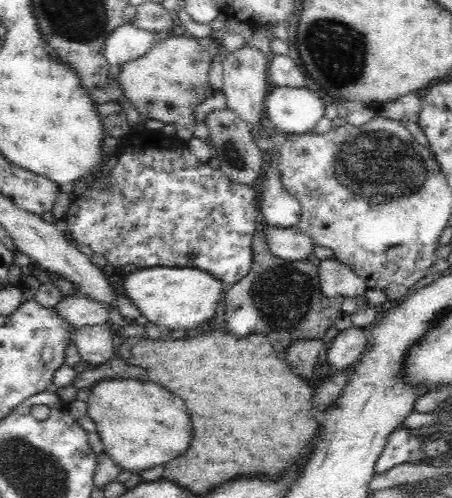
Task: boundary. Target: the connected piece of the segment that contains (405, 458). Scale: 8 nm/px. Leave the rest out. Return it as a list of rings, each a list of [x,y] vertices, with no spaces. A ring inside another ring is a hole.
[[[397,427],[396,432],[390,434],[382,454],[374,464],[374,474],[382,474],[404,462],[420,464],[426,460],[427,456],[422,452],[422,444],[426,442],[426,438],[428,436],[412,436],[408,428]]]

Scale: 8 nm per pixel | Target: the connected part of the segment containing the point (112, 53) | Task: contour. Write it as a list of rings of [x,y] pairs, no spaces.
[[[126,21],[110,32],[104,42],[102,55],[108,66],[123,65],[142,58],[152,46],[162,42],[166,35],[142,30]]]

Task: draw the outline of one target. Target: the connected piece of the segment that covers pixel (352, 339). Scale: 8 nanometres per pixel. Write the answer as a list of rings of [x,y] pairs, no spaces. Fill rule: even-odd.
[[[351,327],[340,333],[328,345],[328,363],[336,371],[349,369],[362,356],[367,345],[368,329]]]

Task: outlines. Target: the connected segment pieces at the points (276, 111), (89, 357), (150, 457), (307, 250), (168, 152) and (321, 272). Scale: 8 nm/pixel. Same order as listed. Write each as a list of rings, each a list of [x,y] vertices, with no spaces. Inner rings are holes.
[[[276,86],[266,100],[265,117],[278,132],[288,135],[310,133],[325,114],[322,96],[308,88]]]
[[[99,325],[75,328],[72,342],[76,345],[82,361],[92,366],[98,366],[112,358],[116,353],[119,340],[113,336],[113,330],[108,325]]]
[[[108,378],[92,386],[87,415],[96,423],[104,452],[123,470],[136,473],[182,456],[192,440],[192,422],[180,396],[154,382]]]
[[[297,226],[292,228],[266,227],[266,236],[270,251],[278,258],[289,262],[307,262],[306,258],[313,254],[313,240],[309,234],[302,232]]]
[[[135,127],[129,130],[129,134],[125,135],[120,147],[114,152],[118,157],[118,162],[110,171],[113,172],[113,184],[106,192],[98,190],[90,190],[77,196],[67,210],[63,219],[67,222],[67,234],[71,241],[76,243],[80,248],[86,250],[88,253],[103,254],[107,260],[107,265],[111,268],[122,267],[125,265],[134,264],[138,269],[152,268],[152,267],[178,267],[178,268],[201,268],[206,269],[206,272],[213,273],[218,280],[222,281],[226,291],[228,291],[233,284],[241,281],[247,277],[251,272],[253,260],[252,241],[254,232],[257,227],[261,225],[260,220],[260,192],[258,192],[255,185],[245,185],[233,181],[221,169],[214,169],[208,165],[208,162],[198,160],[187,147],[187,141],[180,140],[177,136],[167,136],[161,132],[144,132],[144,130]],[[190,252],[196,252],[196,255],[190,257]]]
[[[330,258],[320,260],[317,269],[323,296],[342,296],[363,302],[369,287],[348,265]]]

